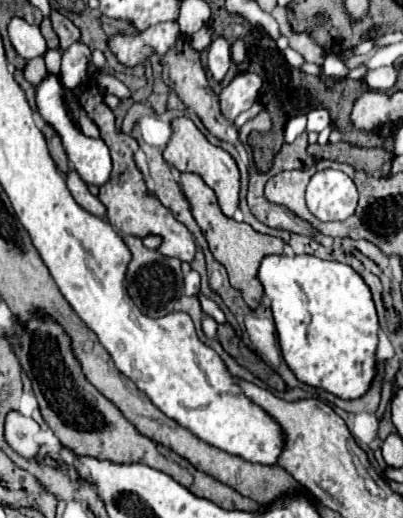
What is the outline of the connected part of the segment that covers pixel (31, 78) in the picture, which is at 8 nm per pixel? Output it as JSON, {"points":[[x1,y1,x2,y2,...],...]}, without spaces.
{"points":[[43,57,31,59,31,61,27,63,27,67,25,67,25,79,27,79,33,87,37,87,39,81,43,81,43,77,47,77,47,69,45,69]]}

